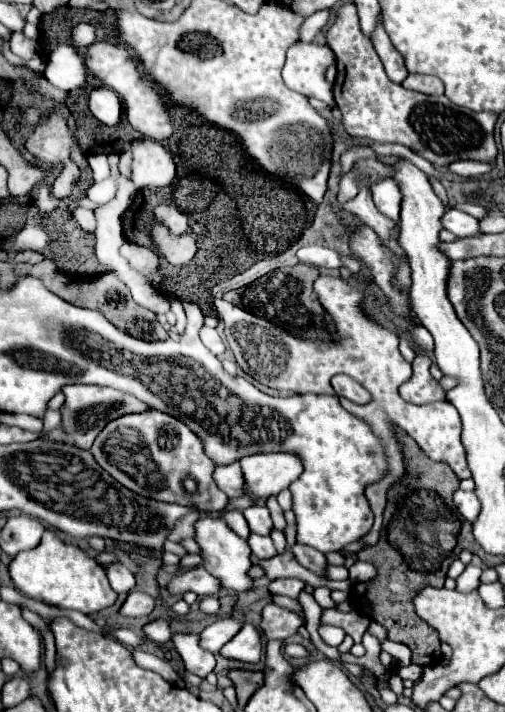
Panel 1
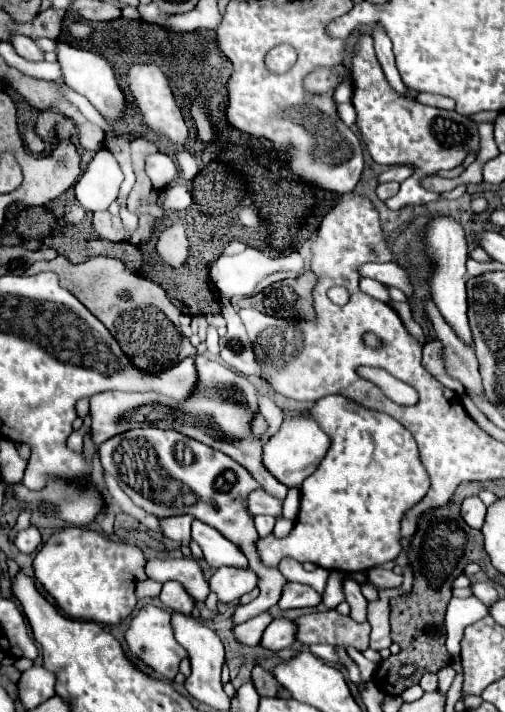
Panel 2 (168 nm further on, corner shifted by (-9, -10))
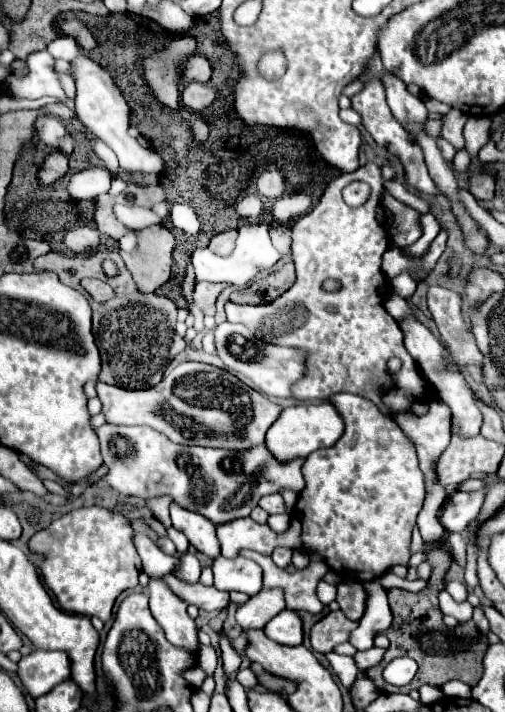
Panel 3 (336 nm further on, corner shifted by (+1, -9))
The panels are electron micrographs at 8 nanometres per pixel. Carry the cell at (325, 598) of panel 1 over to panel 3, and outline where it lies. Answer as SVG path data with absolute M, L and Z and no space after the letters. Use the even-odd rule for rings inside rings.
M321 581L321 583L317 585L317 597L319 597L319 601L321 601L323 605L329 605L331 601L335 601L335 593L337 593L337 587L331 585L331 583Z

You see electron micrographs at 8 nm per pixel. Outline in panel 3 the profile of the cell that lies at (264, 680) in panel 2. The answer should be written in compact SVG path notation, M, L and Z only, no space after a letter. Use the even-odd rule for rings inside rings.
M251 663L251 669L253 673L257 675L257 681L259 685L263 685L265 689L269 691L275 691L275 693L283 693L283 695L291 695L295 691L295 685L287 679L281 679L281 677L275 677L275 675L269 675L267 671L261 669L261 665L257 663Z

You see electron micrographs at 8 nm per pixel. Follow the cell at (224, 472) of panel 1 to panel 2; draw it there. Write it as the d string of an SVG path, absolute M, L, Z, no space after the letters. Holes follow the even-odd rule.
M255 490L255 494L251 494L249 498L249 510L251 514L269 514L269 516L281 516L283 514L283 502L271 494L267 494L265 490Z

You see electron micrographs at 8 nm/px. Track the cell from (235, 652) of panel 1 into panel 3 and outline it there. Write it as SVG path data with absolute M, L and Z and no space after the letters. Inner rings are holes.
M283 609L281 613L277 613L265 625L263 631L275 643L301 645L301 641L303 641L303 625L301 625L301 619L299 619L299 615L295 611L289 611L289 609Z

